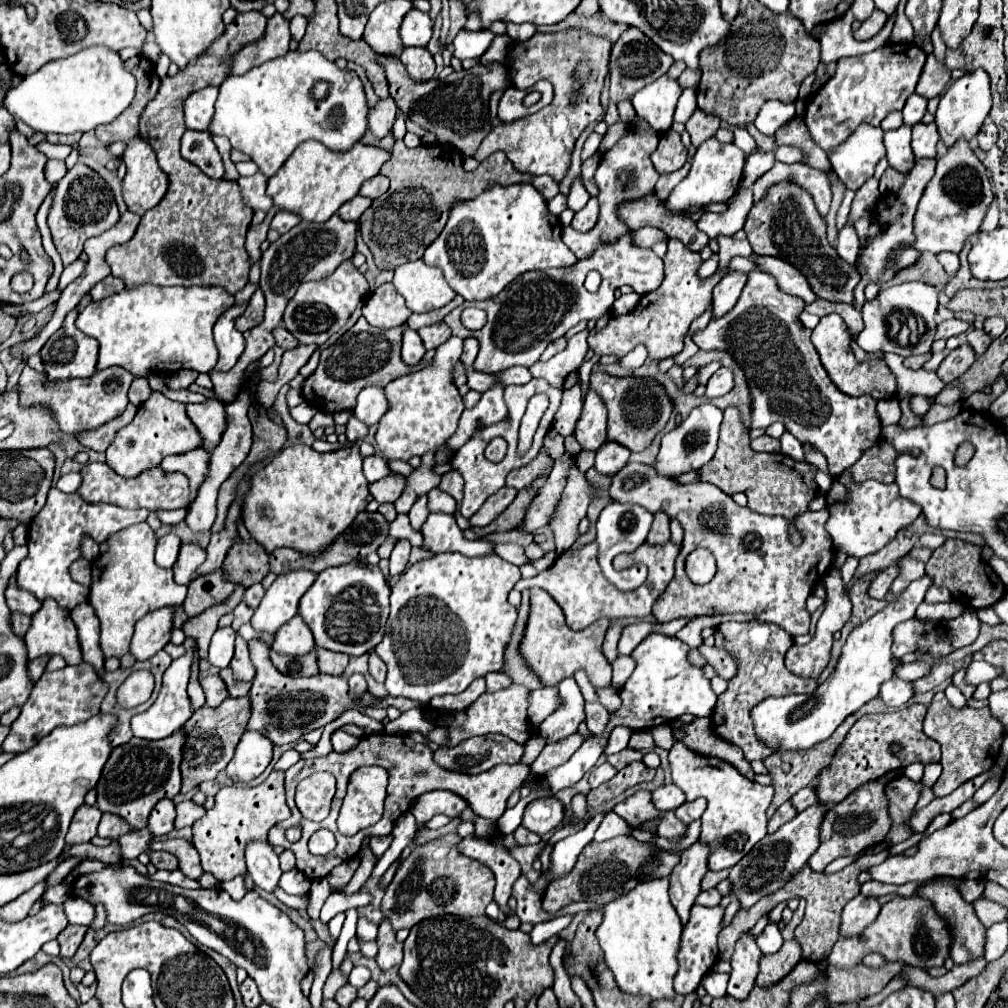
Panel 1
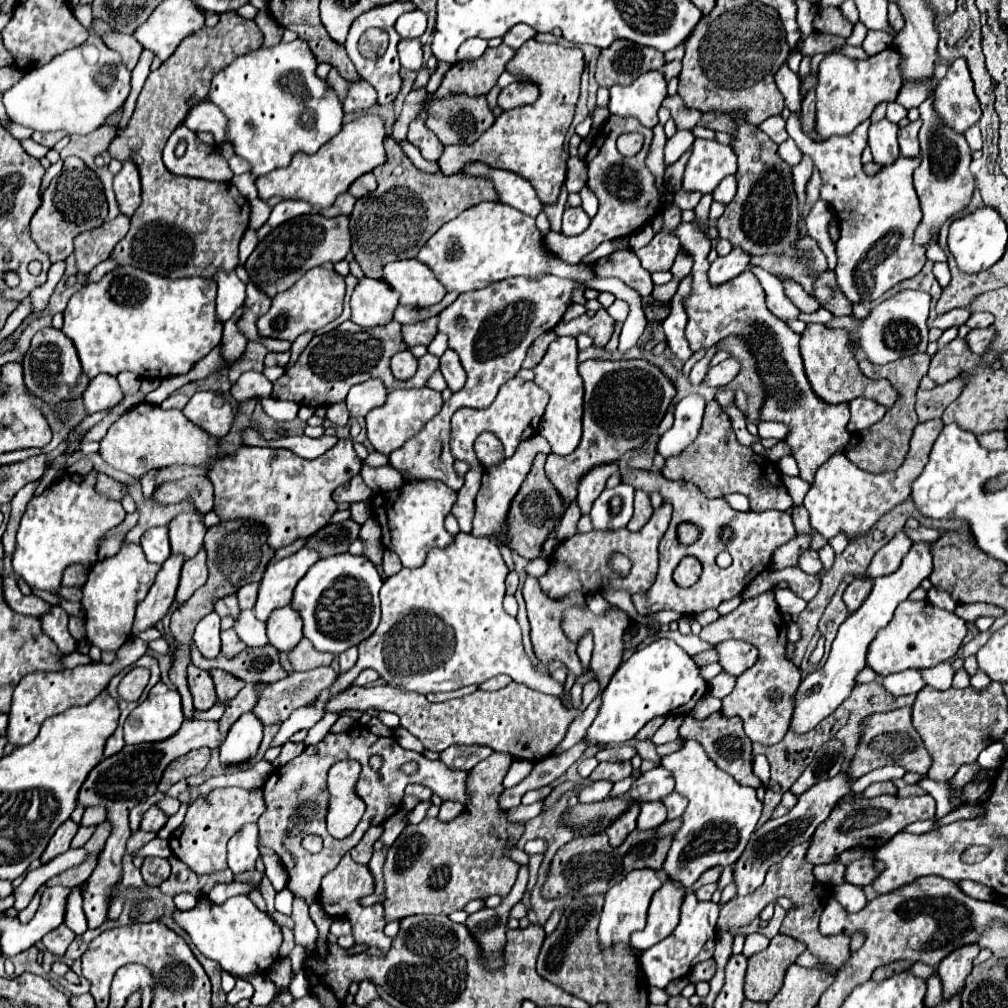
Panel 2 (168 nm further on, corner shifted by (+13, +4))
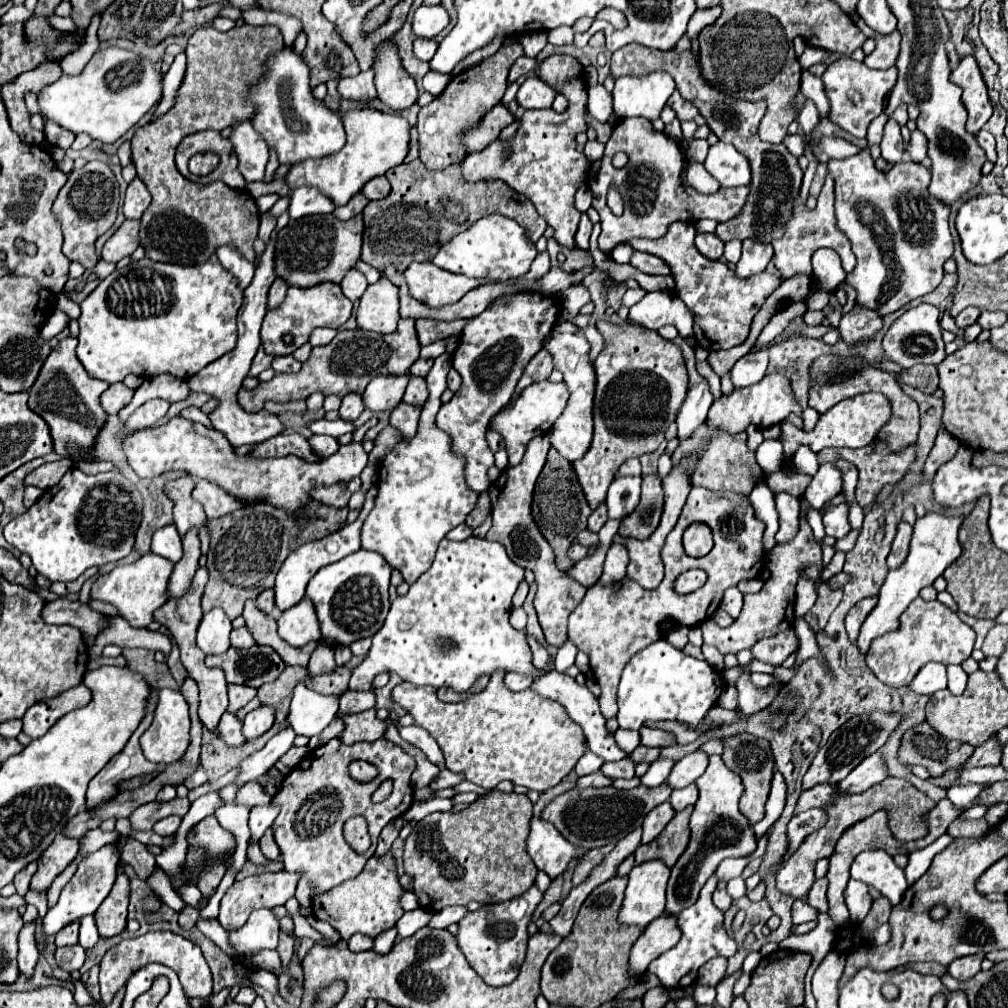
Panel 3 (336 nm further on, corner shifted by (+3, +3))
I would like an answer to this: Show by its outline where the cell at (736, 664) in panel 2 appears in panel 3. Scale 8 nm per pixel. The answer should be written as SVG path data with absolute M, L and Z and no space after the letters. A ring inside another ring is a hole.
M789 630L789 632L783 632L783 634L777 634L773 638L765 638L765 640L759 640L751 652L757 660L761 662L767 662L771 666L781 666L785 662L785 658L795 652L799 648L799 642L795 638L795 632Z

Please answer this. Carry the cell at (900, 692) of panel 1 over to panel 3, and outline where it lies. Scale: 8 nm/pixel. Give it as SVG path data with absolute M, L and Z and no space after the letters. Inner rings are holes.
M929 662L925 664L917 676L913 678L913 682L909 684L909 688L917 694L935 694L941 688L947 688L947 678L945 678L945 666L937 664L937 662Z

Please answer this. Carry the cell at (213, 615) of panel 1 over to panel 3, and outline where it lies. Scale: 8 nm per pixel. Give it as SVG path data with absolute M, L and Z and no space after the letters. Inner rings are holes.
M259 644L249 650L229 648L221 656L207 656L205 664L209 668L219 666L231 684L245 684L253 688L277 680L285 668L285 662L273 648Z

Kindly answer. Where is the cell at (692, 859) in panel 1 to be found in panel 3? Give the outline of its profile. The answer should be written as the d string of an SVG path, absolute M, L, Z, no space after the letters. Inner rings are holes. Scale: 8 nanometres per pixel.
M661 914L657 920L653 920L643 934L637 938L637 942L631 948L629 966L635 974L643 974L647 966L673 948L681 938L681 930L677 926L677 916L673 914Z

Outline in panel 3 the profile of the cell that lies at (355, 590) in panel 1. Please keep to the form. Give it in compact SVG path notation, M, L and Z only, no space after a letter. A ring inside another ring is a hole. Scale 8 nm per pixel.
M359 550L321 568L307 586L307 596L313 600L319 618L321 638L335 646L351 646L357 640L373 638L389 612L389 578L391 566L381 554L369 550Z

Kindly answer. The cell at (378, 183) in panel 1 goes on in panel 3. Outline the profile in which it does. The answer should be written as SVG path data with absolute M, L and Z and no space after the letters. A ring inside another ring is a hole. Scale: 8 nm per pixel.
M377 176L377 178L369 180L369 182L363 186L361 192L363 192L369 200L381 200L381 198L385 198L385 196L389 194L389 190L391 190L391 186L389 186L387 178L385 178L385 176Z

